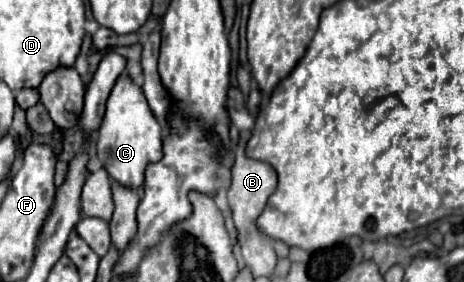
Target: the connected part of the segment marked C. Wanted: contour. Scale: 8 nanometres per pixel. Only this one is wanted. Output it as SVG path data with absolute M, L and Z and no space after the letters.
M121 74L119 78L121 80L117 80L107 100L107 112L95 140L95 150L111 180L119 182L125 188L137 190L145 182L147 164L159 162L163 158L163 130L151 114L141 88L127 74Z

